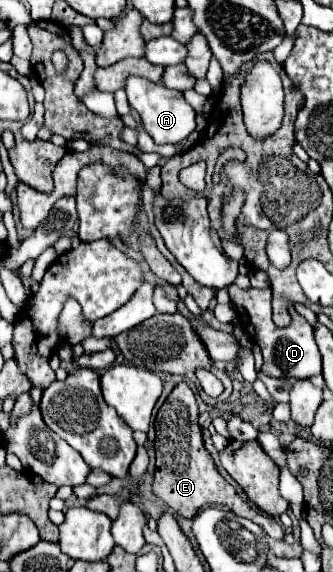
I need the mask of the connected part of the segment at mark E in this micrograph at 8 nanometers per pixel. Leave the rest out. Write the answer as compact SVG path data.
M181 381L175 385L167 401L161 405L157 419L155 419L155 451L157 451L157 469L153 477L153 495L161 499L171 511L191 519L197 511L201 511L207 505L221 505L227 507L229 511L235 511L241 517L247 517L261 525L269 537L273 539L283 539L283 527L275 521L269 519L267 515L261 515L249 507L247 501L243 501L235 489L217 473L217 467L207 453L203 445L203 435L197 423L197 401L191 391L191 387Z

